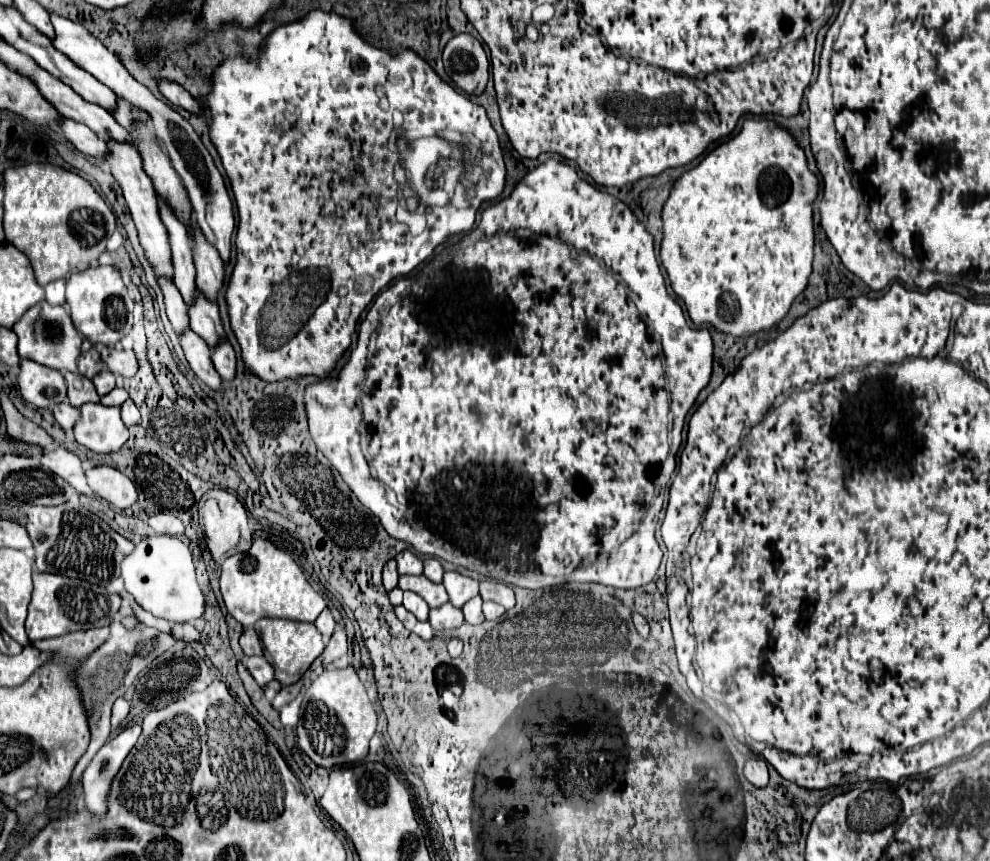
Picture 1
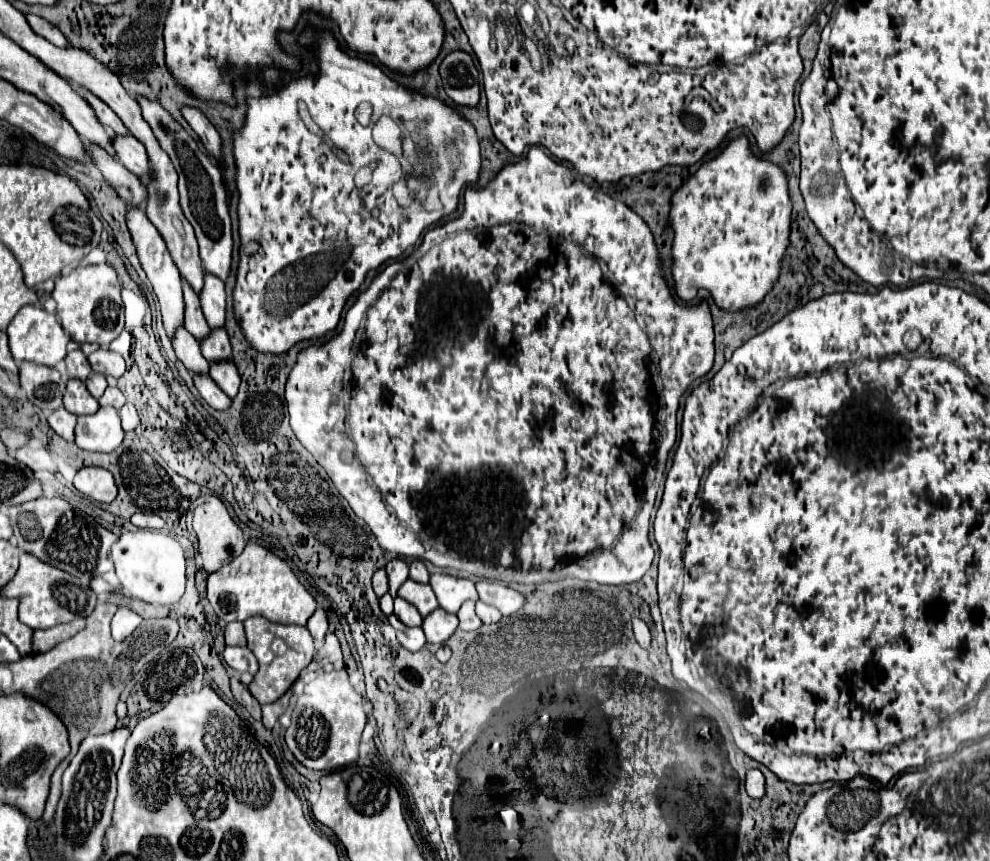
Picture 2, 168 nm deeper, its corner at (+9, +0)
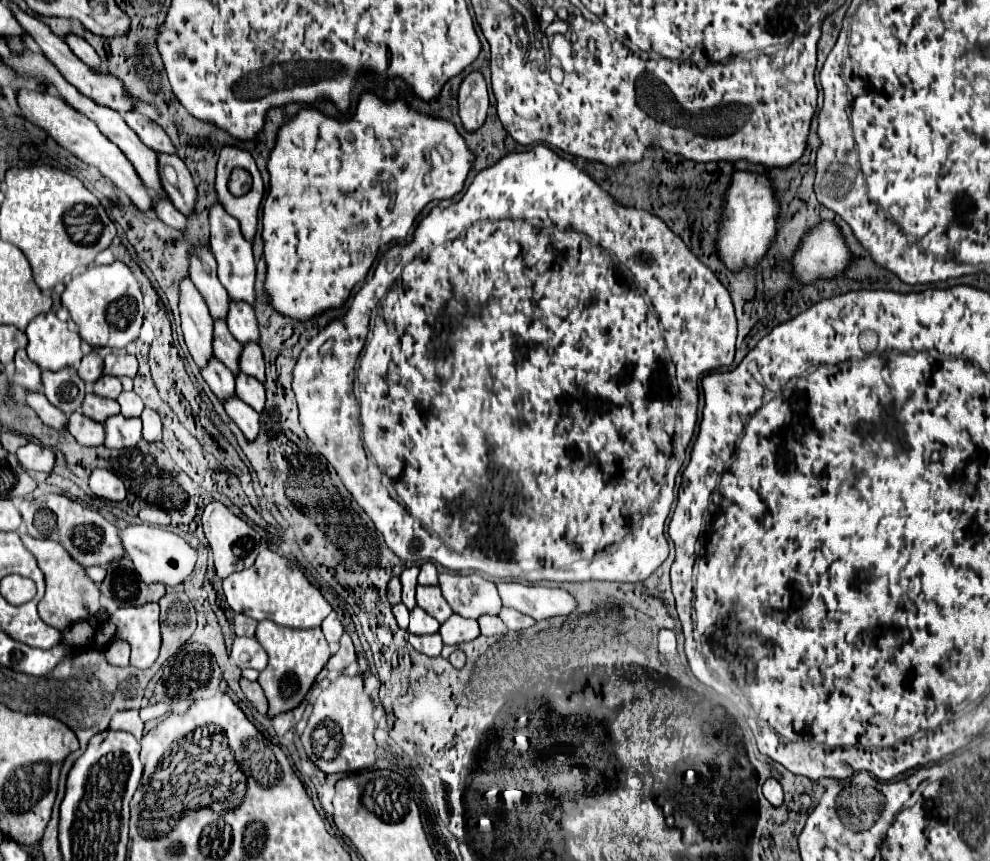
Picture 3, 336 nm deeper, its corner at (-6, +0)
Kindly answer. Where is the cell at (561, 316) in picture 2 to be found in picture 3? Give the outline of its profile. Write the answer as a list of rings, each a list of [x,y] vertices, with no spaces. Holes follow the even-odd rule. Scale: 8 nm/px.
[[[536,145],[536,147],[534,147],[534,149],[532,149],[532,151],[524,151],[524,153],[510,153],[510,155],[506,155],[506,157],[504,157],[504,159],[500,159],[500,161],[498,161],[498,163],[496,163],[496,165],[492,165],[492,167],[488,167],[488,169],[484,169],[484,171],[480,171],[480,173],[478,173],[478,175],[476,175],[476,177],[474,177],[474,181],[472,181],[472,185],[470,185],[470,189],[468,189],[468,191],[466,191],[466,193],[464,193],[464,195],[462,195],[462,199],[460,199],[460,201],[458,201],[458,203],[456,203],[456,205],[452,205],[452,207],[448,207],[448,209],[442,209],[442,207],[434,207],[434,209],[432,209],[432,211],[430,211],[430,215],[428,215],[428,217],[426,217],[426,219],[424,219],[424,221],[420,221],[420,225],[418,225],[418,229],[416,229],[416,241],[414,241],[414,243],[412,243],[412,245],[406,245],[406,247],[394,247],[394,249],[390,249],[390,251],[388,251],[388,253],[386,253],[386,255],[384,255],[384,257],[382,257],[382,261],[380,261],[380,263],[378,263],[378,267],[376,267],[376,271],[374,271],[374,275],[372,275],[372,279],[368,279],[368,281],[366,281],[366,283],[364,283],[364,285],[362,285],[362,289],[360,289],[360,291],[358,291],[358,293],[356,293],[356,295],[354,295],[354,299],[352,299],[352,305],[350,305],[350,309],[348,309],[348,313],[346,313],[346,317],[344,317],[344,319],[342,319],[342,321],[332,321],[332,323],[330,323],[330,325],[328,325],[328,327],[326,327],[326,329],[324,329],[324,331],[320,331],[320,333],[318,333],[318,335],[316,335],[316,337],[314,337],[314,339],[312,339],[312,343],[308,343],[308,345],[306,345],[306,347],[304,347],[304,351],[302,351],[302,353],[300,353],[300,357],[298,357],[298,363],[296,363],[296,367],[294,367],[294,383],[292,383],[292,387],[294,387],[294,393],[296,393],[296,401],[298,401],[298,409],[300,409],[300,425],[302,425],[302,427],[304,427],[304,431],[306,431],[306,435],[308,435],[308,439],[310,439],[310,441],[312,441],[312,443],[314,443],[314,445],[316,445],[316,449],[318,449],[318,453],[320,453],[320,455],[324,455],[324,457],[326,457],[326,459],[328,459],[328,461],[330,461],[330,465],[332,465],[332,467],[334,467],[334,469],[336,469],[336,473],[338,473],[338,477],[340,477],[340,479],[342,479],[342,483],[344,483],[344,485],[346,485],[346,489],[348,489],[348,491],[350,491],[350,493],[352,493],[352,497],[354,497],[354,499],[356,499],[356,503],[358,503],[358,505],[360,505],[360,507],[362,507],[362,509],[364,509],[364,511],[366,511],[366,513],[368,513],[368,517],[370,517],[370,519],[372,519],[372,521],[374,521],[374,525],[376,525],[376,529],[378,529],[378,531],[380,531],[380,533],[382,533],[382,535],[384,535],[384,541],[386,541],[386,543],[388,543],[388,547],[390,547],[390,549],[392,549],[392,551],[394,551],[394,553],[396,553],[396,555],[398,555],[398,557],[400,557],[400,559],[404,559],[404,561],[436,561],[436,563],[440,563],[440,565],[444,565],[444,567],[448,567],[448,569],[452,569],[452,571],[480,571],[480,573],[488,573],[488,575],[492,575],[492,577],[500,577],[500,579],[526,579],[526,581],[530,581],[530,583],[536,583],[536,581],[544,581],[544,579],[546,579],[546,581],[558,581],[558,583],[560,583],[560,581],[592,581],[592,579],[600,579],[600,581],[622,581],[622,583],[636,583],[636,581],[644,581],[644,579],[648,579],[648,577],[650,577],[650,575],[652,575],[652,573],[654,573],[654,571],[656,571],[656,569],[658,569],[658,567],[660,567],[660,565],[662,565],[662,563],[664,563],[664,561],[666,561],[666,557],[668,557],[668,556],[669,556],[669,553],[670,553],[670,542],[669,542],[669,540],[668,540],[668,539],[667,539],[667,537],[666,537],[666,536],[665,536],[665,523],[666,523],[666,520],[667,520],[667,518],[668,518],[668,516],[669,516],[669,515],[670,515],[670,511],[671,511],[671,506],[672,506],[672,504],[673,504],[673,502],[674,502],[674,499],[675,499],[675,492],[674,492],[674,479],[676,479],[676,475],[678,475],[678,471],[680,471],[680,465],[682,465],[682,463],[684,463],[684,457],[686,457],[686,447],[688,447],[688,443],[690,443],[690,441],[691,441],[691,439],[692,439],[692,435],[693,435],[693,433],[694,433],[694,425],[696,425],[696,421],[697,421],[697,414],[696,414],[696,407],[698,407],[698,381],[700,381],[700,379],[702,379],[702,377],[704,377],[704,373],[710,373],[710,371],[714,371],[714,369],[720,369],[720,367],[728,367],[728,365],[732,365],[732,361],[734,361],[734,341],[736,341],[736,317],[734,317],[734,307],[732,307],[732,301],[730,301],[730,293],[728,293],[728,289],[726,289],[726,287],[724,287],[724,285],[722,285],[722,283],[720,283],[720,281],[718,281],[718,279],[716,279],[716,275],[714,275],[714,273],[712,273],[712,271],[710,271],[710,269],[708,269],[708,267],[706,267],[706,265],[702,265],[702,263],[700,263],[700,261],[698,261],[698,259],[696,259],[696,257],[694,257],[694,255],[692,255],[692,253],[690,253],[690,249],[688,249],[688,247],[686,247],[686,245],[684,245],[684,243],[682,243],[682,239],[680,239],[680,237],[678,237],[678,235],[674,235],[674,233],[672,233],[672,231],[670,231],[670,227],[668,227],[668,225],[666,225],[666,223],[664,223],[664,221],[662,221],[662,219],[660,219],[660,217],[656,217],[656,215],[652,215],[652,213],[648,213],[648,211],[642,211],[642,209],[636,209],[636,207],[622,207],[622,205],[618,205],[618,203],[616,203],[616,199],[614,199],[614,197],[612,197],[612,195],[608,195],[608,193],[606,193],[606,191],[602,191],[602,189],[600,189],[600,187],[598,187],[598,183],[596,183],[596,181],[594,181],[594,179],[590,179],[590,177],[588,177],[588,175],[586,175],[586,173],[584,173],[584,171],[580,171],[580,169],[578,169],[578,167],[576,167],[576,165],[574,165],[574,163],[570,163],[570,161],[566,161],[566,159],[562,159],[562,157],[558,157],[558,155],[556,155],[556,153],[554,153],[554,151],[552,151],[552,149],[548,149],[548,147],[546,147],[546,145]],[[372,309],[378,309],[378,313],[376,313],[376,321],[374,321],[374,333],[372,333],[372,339],[370,339],[370,343],[366,343],[366,335],[368,335],[368,323],[370,323],[370,313],[372,313]],[[358,355],[360,355],[360,365],[358,365],[358,369],[356,369],[356,383],[354,383],[354,367],[356,367],[356,359],[358,359]],[[676,435],[682,435],[682,447],[678,447],[678,443],[676,443]]]

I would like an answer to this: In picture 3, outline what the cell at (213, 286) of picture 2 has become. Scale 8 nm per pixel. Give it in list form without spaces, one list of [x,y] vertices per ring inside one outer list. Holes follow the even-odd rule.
[[[230,301],[226,323],[228,323],[230,333],[240,343],[258,341],[258,323],[256,323],[252,305],[248,305],[248,303],[232,303]]]

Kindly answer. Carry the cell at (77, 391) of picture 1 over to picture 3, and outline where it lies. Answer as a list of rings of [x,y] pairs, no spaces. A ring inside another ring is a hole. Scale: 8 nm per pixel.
[[[88,393],[84,403],[82,403],[82,411],[86,417],[94,419],[94,421],[104,421],[108,415],[116,415],[120,413],[120,405],[118,401],[112,401],[112,399],[100,399],[98,395],[94,393]]]

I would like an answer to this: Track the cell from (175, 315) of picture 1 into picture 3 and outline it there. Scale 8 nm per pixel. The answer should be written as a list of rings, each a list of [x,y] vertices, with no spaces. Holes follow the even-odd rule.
[[[212,357],[208,365],[200,369],[200,373],[218,399],[226,399],[234,395],[234,375],[216,357]]]

